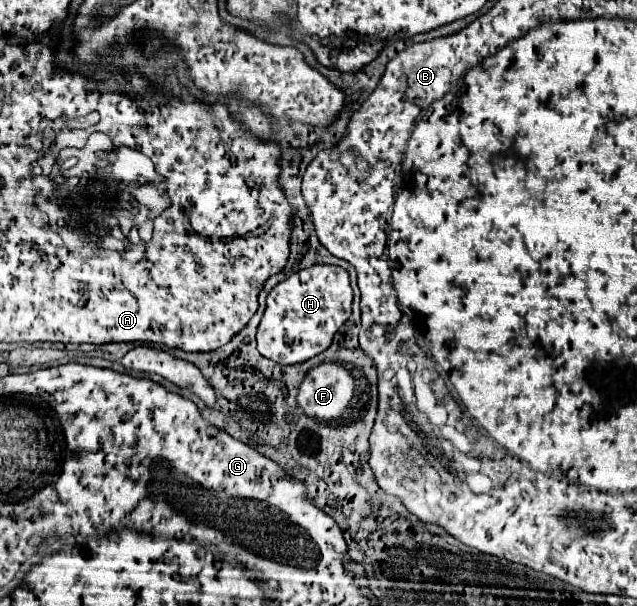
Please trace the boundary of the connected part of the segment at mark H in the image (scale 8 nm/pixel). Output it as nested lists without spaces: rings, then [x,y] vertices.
[[[311,265],[277,283],[267,295],[267,309],[257,329],[257,349],[279,365],[303,363],[323,353],[337,329],[351,315],[353,289],[345,269],[335,265]]]

